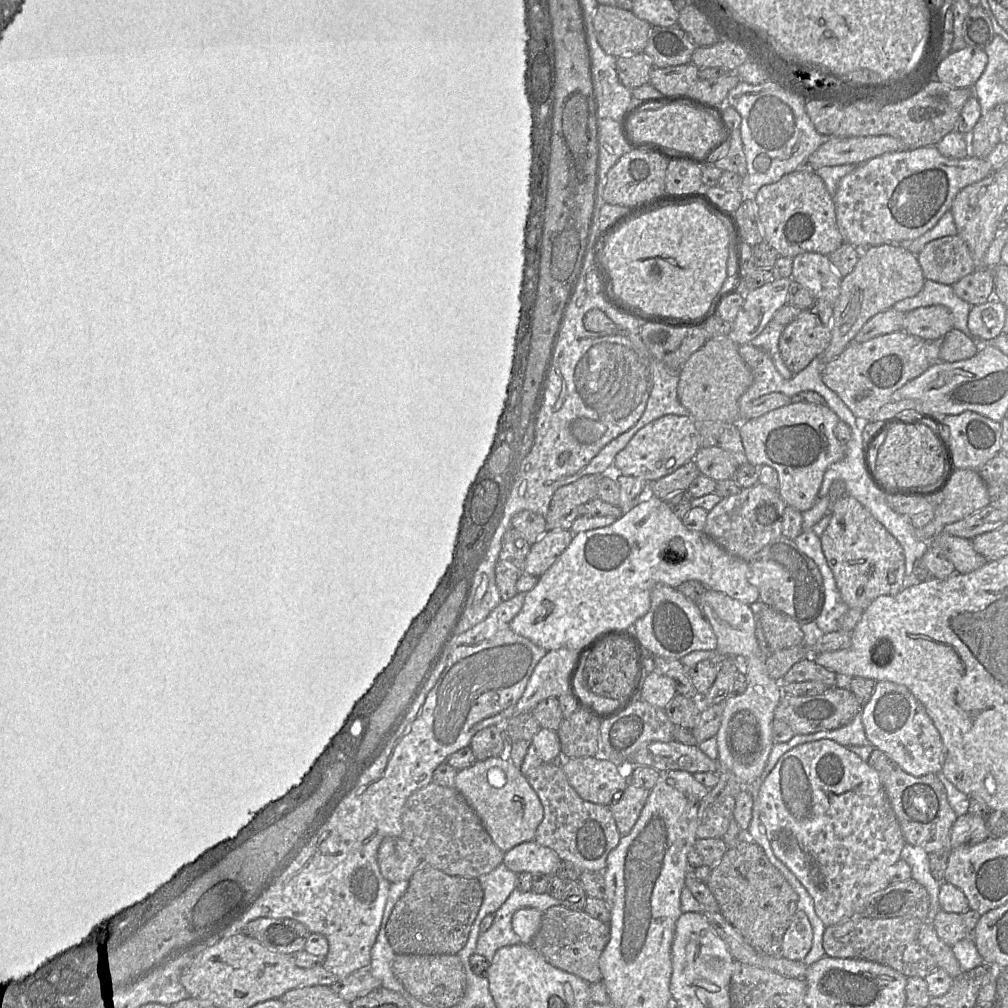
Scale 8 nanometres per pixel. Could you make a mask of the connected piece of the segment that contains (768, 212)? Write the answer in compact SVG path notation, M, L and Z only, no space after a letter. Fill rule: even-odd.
M808 167L785 174L779 181L762 186L754 202L763 239L779 256L794 258L804 252L829 255L844 243L837 225L833 197L822 178Z

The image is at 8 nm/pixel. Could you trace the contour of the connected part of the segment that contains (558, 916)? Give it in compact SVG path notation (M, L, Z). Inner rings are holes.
M557 905L543 912L540 927L530 945L551 965L575 974L589 983L595 983L602 981L599 960L609 939L609 924L591 917L583 910Z

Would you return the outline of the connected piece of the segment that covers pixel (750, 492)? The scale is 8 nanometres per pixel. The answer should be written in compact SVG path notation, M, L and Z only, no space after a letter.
M757 483L722 499L710 510L703 533L731 555L749 562L768 543L782 536L782 518L786 507L778 490Z

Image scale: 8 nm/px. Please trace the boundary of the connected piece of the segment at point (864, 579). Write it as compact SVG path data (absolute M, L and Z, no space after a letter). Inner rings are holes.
M849 495L838 499L829 516L821 546L848 608L864 610L877 597L895 595L908 584L902 546L857 499Z

